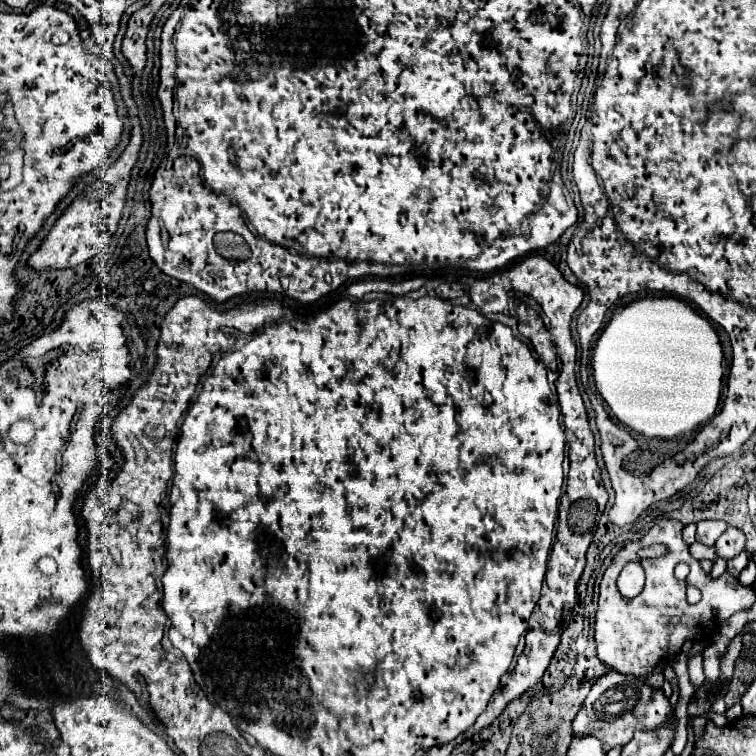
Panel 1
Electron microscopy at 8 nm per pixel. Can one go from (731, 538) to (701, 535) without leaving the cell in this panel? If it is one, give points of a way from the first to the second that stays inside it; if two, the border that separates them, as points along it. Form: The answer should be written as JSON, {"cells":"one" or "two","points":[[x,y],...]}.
{"cells":"two","points":[[715,546],[718,537],[720,537],[720,535],[722,535],[722,533],[724,533],[724,531],[726,531],[726,529],[729,526]]}

